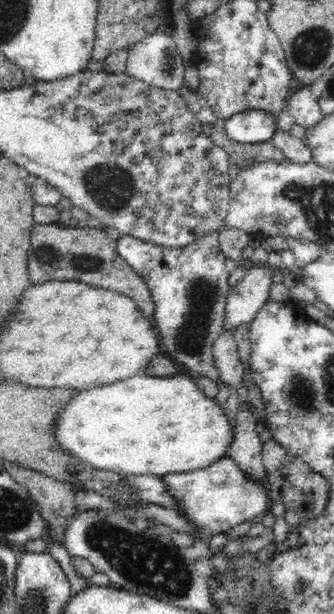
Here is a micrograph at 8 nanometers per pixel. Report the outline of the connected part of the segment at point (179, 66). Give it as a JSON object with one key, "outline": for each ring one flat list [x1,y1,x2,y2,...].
{"outline":[[151,33,128,50,125,72,149,85,178,91,185,75,183,58,172,35]]}

